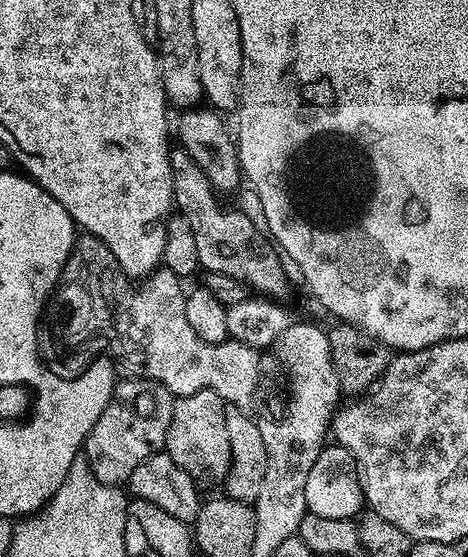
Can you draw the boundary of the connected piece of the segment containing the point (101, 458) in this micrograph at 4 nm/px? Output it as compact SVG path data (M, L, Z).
M121 378L112 391L102 417L90 429L82 448L82 458L98 481L111 487L127 484L130 473L163 448L170 429L174 396L152 379Z

